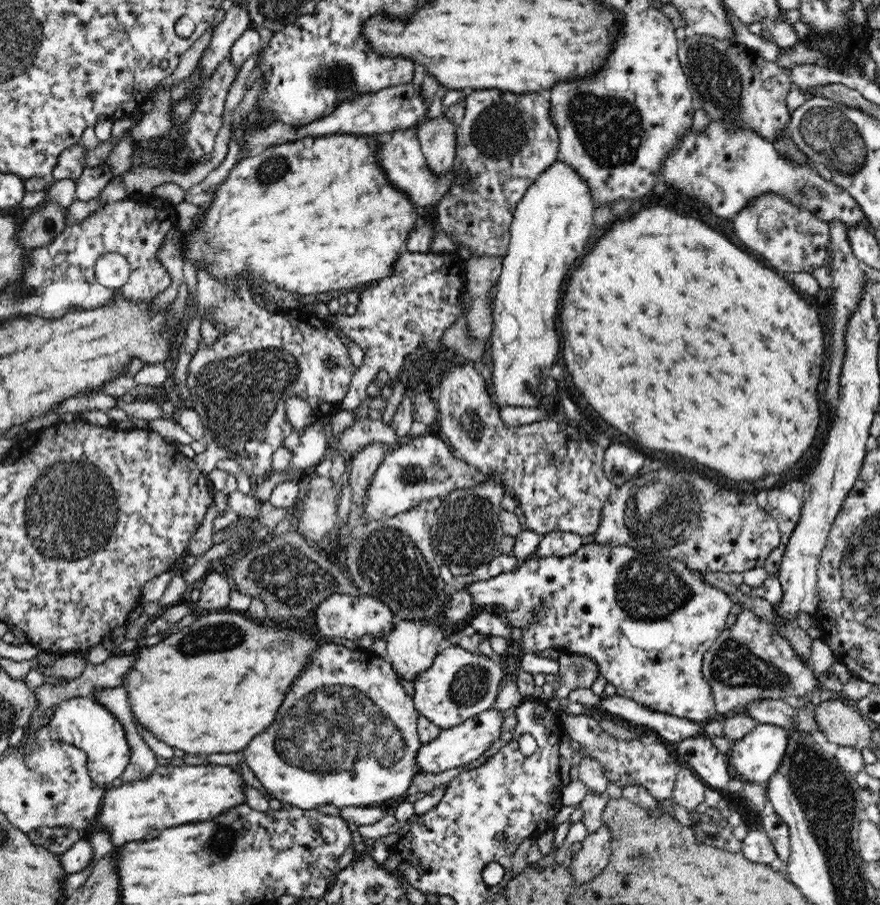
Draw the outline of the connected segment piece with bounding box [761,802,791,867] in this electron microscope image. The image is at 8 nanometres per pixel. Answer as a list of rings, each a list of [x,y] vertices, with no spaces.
[[[768,802],[767,806],[764,808],[761,818],[763,819],[761,822],[762,830],[768,835],[770,843],[774,845],[774,849],[776,849],[776,858],[780,860],[781,865],[787,867],[791,846],[786,823],[780,820],[778,814],[775,814],[774,808],[770,802]]]

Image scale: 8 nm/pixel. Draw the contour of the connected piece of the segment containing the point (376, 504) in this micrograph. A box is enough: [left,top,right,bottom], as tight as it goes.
[362,433,488,525]

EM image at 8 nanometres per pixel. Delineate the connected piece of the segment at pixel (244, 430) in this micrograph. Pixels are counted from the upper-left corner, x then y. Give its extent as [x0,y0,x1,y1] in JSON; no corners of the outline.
[185,272,355,479]

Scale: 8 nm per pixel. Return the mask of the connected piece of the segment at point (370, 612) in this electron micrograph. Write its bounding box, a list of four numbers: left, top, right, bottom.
[314,593,394,644]

